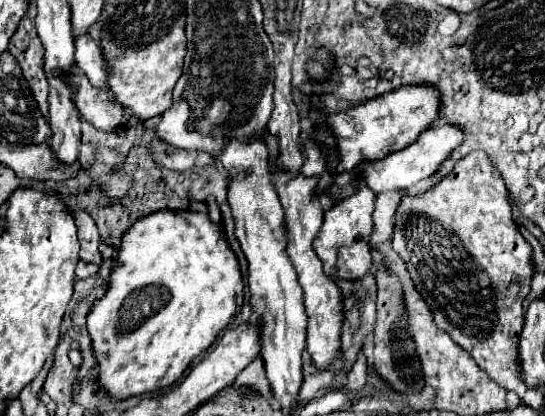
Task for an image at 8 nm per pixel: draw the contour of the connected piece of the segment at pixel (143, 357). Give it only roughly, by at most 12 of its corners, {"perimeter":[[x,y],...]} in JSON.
{"perimeter":[[206,213],[122,237],[88,331],[100,389],[176,383],[244,283]]}

